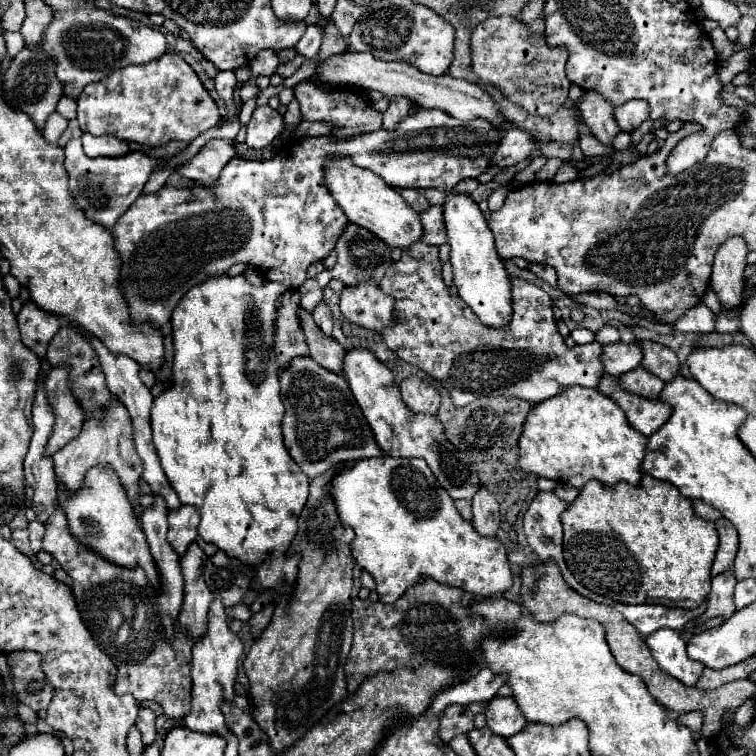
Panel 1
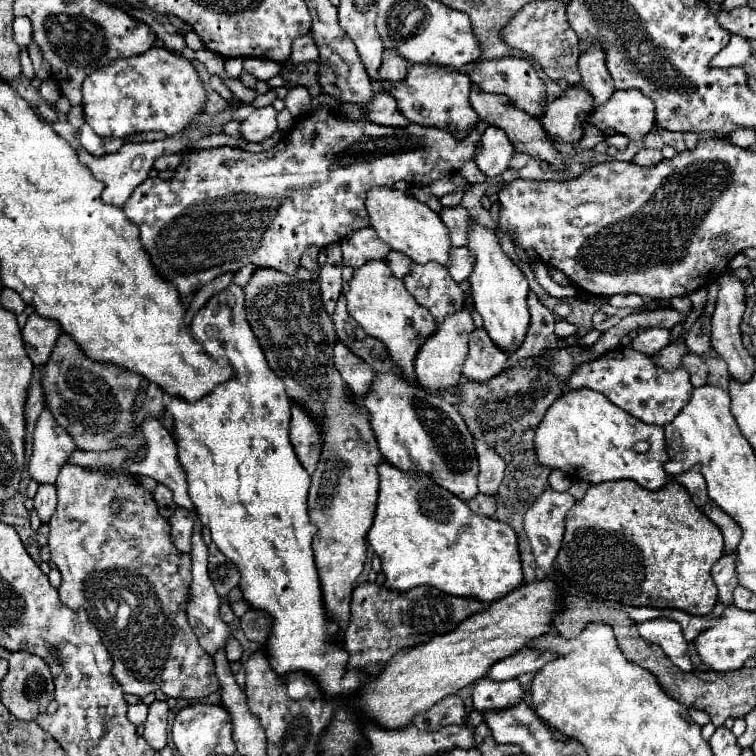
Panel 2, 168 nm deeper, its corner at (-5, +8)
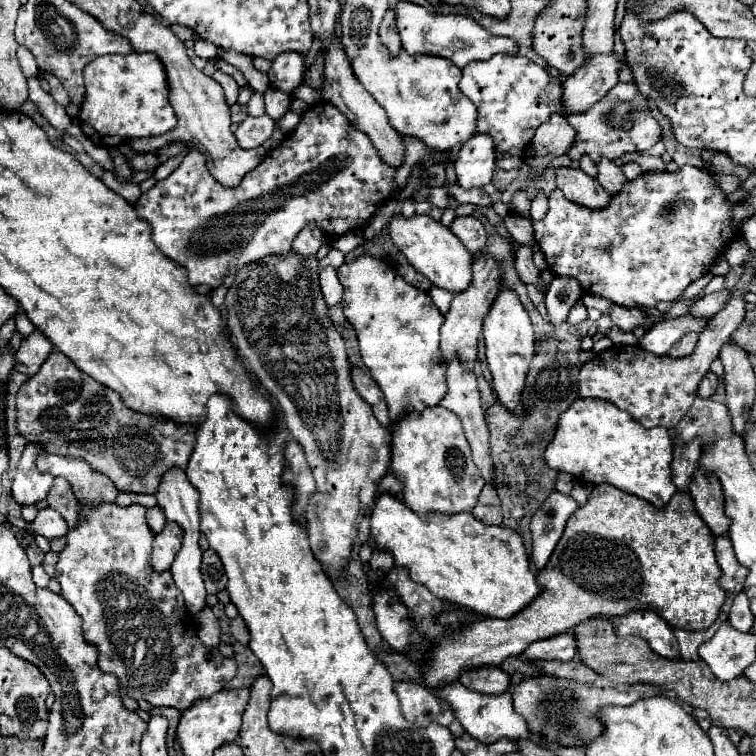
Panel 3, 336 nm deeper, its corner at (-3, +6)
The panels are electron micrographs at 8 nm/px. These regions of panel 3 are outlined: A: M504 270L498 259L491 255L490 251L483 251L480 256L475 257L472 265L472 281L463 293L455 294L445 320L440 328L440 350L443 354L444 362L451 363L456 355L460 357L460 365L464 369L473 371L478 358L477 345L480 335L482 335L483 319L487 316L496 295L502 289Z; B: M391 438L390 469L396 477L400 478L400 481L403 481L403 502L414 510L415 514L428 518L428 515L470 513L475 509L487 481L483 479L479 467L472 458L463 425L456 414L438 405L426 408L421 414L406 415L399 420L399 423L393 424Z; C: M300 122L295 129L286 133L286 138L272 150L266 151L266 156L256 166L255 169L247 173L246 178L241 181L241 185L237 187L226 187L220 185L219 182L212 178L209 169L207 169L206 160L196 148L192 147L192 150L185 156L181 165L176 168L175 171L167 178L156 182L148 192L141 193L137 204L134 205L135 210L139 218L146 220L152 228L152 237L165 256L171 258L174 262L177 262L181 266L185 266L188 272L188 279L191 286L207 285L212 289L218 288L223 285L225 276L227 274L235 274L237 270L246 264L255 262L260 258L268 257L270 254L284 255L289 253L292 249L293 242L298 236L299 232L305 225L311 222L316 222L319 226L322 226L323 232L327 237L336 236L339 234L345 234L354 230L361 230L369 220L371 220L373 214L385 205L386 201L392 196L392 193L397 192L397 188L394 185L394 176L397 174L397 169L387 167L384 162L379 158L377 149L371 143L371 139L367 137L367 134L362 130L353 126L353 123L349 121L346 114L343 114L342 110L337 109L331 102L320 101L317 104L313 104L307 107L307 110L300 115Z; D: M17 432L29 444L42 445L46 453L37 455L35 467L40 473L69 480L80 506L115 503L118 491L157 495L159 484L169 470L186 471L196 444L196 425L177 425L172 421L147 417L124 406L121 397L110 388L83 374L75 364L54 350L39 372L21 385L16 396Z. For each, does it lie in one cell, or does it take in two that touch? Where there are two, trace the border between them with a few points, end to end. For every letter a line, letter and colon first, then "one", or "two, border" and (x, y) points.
A: one
B: one
C: one
D: two, border (46, 453), (68, 455), (82, 459), (92, 469), (103, 473), (117, 491)

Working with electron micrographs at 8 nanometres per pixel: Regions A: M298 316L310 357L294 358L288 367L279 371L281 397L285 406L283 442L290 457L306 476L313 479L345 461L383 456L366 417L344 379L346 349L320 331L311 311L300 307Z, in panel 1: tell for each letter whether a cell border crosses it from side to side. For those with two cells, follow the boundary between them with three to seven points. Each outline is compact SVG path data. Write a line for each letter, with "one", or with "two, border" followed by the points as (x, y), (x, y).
A: two, border (310, 357), (322, 367), (342, 375)

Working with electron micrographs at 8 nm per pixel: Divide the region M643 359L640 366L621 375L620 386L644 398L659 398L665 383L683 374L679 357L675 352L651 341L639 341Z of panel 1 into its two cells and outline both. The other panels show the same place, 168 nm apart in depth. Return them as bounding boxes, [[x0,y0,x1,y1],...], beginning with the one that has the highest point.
[[639,341,683,383],[620,365,665,399]]

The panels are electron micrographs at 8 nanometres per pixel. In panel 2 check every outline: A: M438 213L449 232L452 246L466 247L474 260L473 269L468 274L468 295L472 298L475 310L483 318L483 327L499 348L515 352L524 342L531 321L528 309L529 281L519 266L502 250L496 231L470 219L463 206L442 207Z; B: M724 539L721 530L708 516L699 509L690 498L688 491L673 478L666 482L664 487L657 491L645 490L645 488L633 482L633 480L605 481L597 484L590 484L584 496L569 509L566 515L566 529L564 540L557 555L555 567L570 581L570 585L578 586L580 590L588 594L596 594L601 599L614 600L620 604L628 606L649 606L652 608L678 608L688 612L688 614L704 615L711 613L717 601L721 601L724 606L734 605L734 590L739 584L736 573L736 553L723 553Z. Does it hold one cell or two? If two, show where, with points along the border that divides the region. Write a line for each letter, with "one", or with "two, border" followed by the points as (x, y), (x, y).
A: two, border (469, 218), (465, 231), (466, 246)
B: two, border (723, 553), (710, 568), (712, 582), (717, 588), (718, 600)

